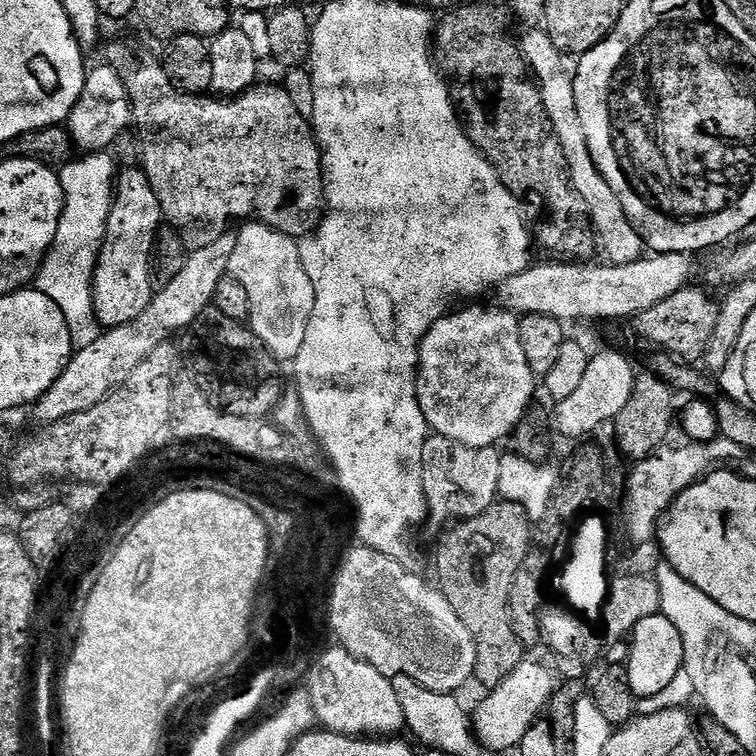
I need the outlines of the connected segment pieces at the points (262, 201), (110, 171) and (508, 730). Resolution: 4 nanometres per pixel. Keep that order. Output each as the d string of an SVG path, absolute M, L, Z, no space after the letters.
M116 40L108 48L107 67L113 68L122 78L122 82L128 91L128 101L132 104L132 118L134 128L140 131L140 152L144 155L144 164L142 171L154 186L154 194L158 194L158 202L163 219L182 238L185 249L188 252L197 252L214 242L218 238L229 235L231 226L235 220L239 222L247 221L255 217L261 224L268 224L274 230L293 238L303 238L312 235L319 226L320 221L324 219L326 211L326 201L324 199L324 161L320 155L320 145L316 142L316 134L312 130L309 117L303 116L298 110L298 106L290 99L290 94L279 84L257 83L246 92L240 93L235 98L213 98L211 95L188 96L184 92L178 91L170 82L170 78L164 73L164 65L159 59L156 60L148 52L139 52L132 44L123 44L122 41Z
M107 151L84 154L81 160L73 158L59 169L64 191L62 218L58 222L58 234L52 248L40 265L34 281L38 291L46 294L46 298L50 298L54 306L62 310L62 318L66 318L66 326L70 326L70 338L76 350L90 346L90 342L97 340L102 331L94 310L92 279L96 259L104 244L114 185L118 179L118 167L108 155Z
M521 659L520 665L509 674L503 682L487 693L488 697L481 702L474 712L474 735L489 753L504 752L507 748L515 749L522 742L526 730L541 717L551 702L552 695L558 689L558 677L551 667L539 664L536 660Z

